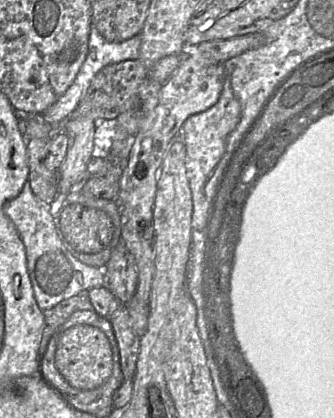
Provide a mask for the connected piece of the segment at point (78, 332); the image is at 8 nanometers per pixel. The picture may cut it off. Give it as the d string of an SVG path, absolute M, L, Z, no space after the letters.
M77 326L65 331L58 340L55 365L62 377L75 389L89 391L103 385L113 370L112 348L108 337L93 326Z

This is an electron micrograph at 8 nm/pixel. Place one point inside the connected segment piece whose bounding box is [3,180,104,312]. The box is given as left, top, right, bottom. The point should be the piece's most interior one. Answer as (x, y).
(56, 275)

